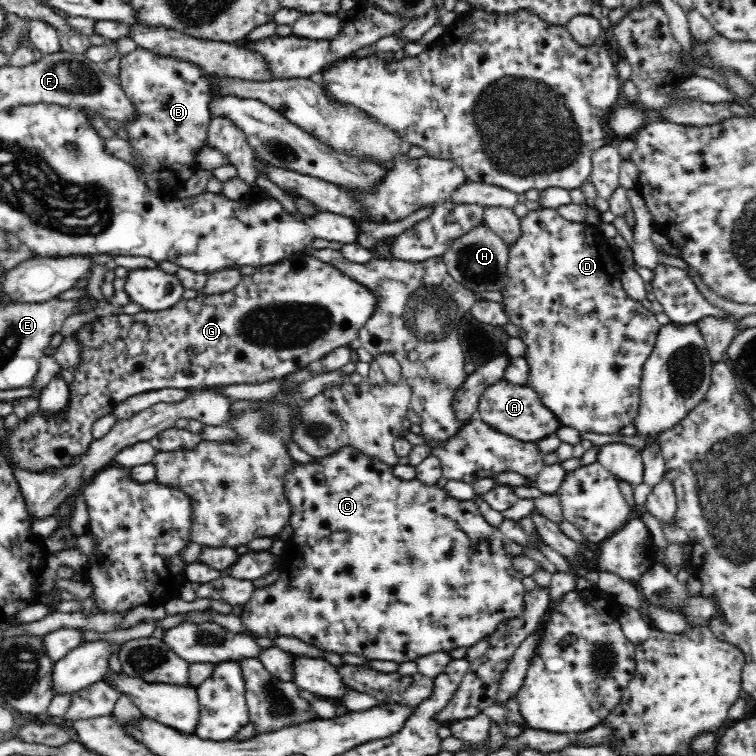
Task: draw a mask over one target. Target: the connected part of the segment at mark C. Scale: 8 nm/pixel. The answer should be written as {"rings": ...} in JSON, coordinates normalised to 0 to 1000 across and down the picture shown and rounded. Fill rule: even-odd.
{"rings":[[[455,590],[442,601],[426,603],[413,611],[390,610],[389,616],[378,622],[378,627],[373,630],[373,642],[376,642],[377,660],[384,668],[381,694],[386,700],[382,713],[386,724],[380,728],[376,743],[368,750],[370,762],[362,767],[362,772],[337,776],[331,794],[321,802],[317,820],[324,833],[320,837],[331,840],[335,847],[351,841],[360,847],[368,841],[386,841],[405,852],[418,854],[429,864],[437,862],[451,868],[470,865],[489,874],[533,877],[550,874],[569,865],[585,862],[594,865],[608,857],[623,857],[639,845],[647,845],[664,821],[685,817],[693,810],[697,782],[690,774],[690,766],[694,762],[679,750],[679,738],[690,734],[694,722],[675,714],[660,697],[648,694],[640,687],[627,660],[603,660],[593,655],[587,646],[561,640],[552,632],[532,635],[520,626],[519,615],[489,606],[466,590]]]}

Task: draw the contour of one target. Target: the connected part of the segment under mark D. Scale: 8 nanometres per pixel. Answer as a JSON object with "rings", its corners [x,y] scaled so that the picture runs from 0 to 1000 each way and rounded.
{"rings":[[[717,276],[710,280],[700,280],[698,284],[688,290],[690,299],[690,315],[675,325],[673,348],[672,348],[672,376],[664,385],[667,390],[667,402],[664,411],[675,419],[675,426],[680,431],[688,431],[693,437],[689,448],[697,458],[694,470],[701,483],[700,501],[697,508],[701,509],[714,525],[717,534],[728,541],[735,549],[742,563],[755,563],[766,571],[787,571],[788,574],[820,574],[823,566],[837,561],[839,554],[844,550],[847,529],[848,500],[852,480],[860,467],[865,463],[868,444],[874,430],[868,425],[868,418],[861,410],[854,410],[848,399],[833,396],[823,380],[820,348],[813,340],[816,328],[803,323],[790,299],[782,299],[776,295],[751,294],[742,288],[734,276]]]}

